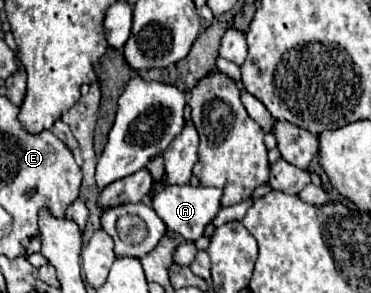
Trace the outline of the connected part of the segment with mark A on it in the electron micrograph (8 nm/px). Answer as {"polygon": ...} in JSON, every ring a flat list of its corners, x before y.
{"polygon":[[167,185,155,191,151,197,151,207,163,219,167,229,179,233,187,241,195,241,203,235,207,223,213,221,221,207,221,191,217,187,193,187,193,185]]}

